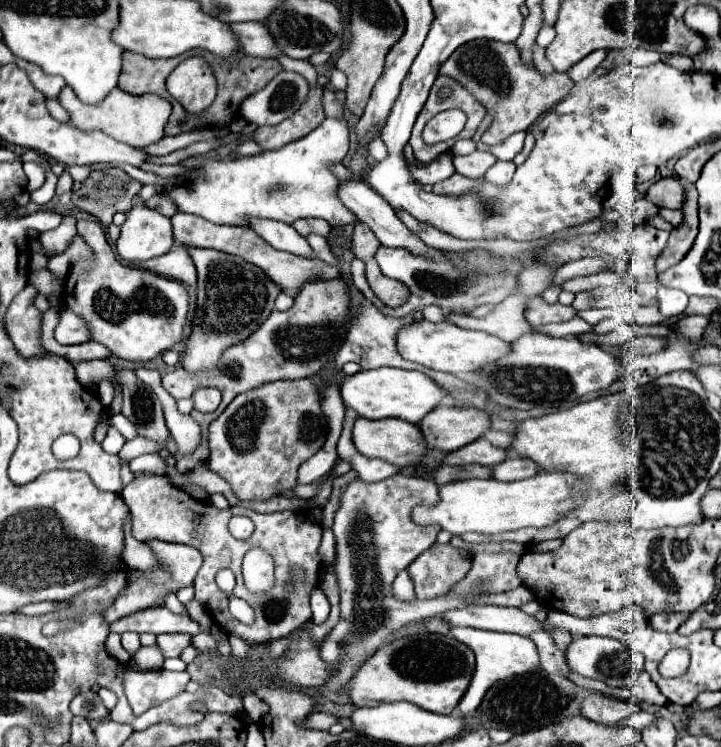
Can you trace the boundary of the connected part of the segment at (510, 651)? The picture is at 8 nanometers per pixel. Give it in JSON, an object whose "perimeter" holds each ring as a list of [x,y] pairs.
{"perimeter":[[[458,627],[458,641],[466,643],[476,655],[476,669],[474,669],[472,683],[470,683],[466,695],[462,697],[460,705],[458,705],[458,709],[464,717],[472,715],[478,709],[486,691],[494,683],[498,683],[502,679],[508,679],[508,677],[514,677],[514,675],[530,673],[530,671],[540,667],[538,649],[534,647],[534,641],[530,637],[522,637],[522,635],[514,635],[514,633],[496,633],[496,631],[484,631],[484,629]]]}

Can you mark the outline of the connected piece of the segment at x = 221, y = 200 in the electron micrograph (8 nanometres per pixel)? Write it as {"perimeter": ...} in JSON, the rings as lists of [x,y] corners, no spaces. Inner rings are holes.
{"perimeter":[[[324,119],[324,123],[320,127],[316,127],[312,133],[308,133],[306,137],[302,137],[294,143],[288,143],[286,147],[282,147],[278,151],[264,151],[260,155],[238,157],[234,161],[226,161],[226,159],[206,161],[202,165],[204,179],[188,183],[190,191],[172,191],[166,195],[174,199],[174,203],[178,205],[180,211],[200,215],[212,223],[246,227],[244,217],[252,215],[252,217],[272,217],[272,219],[278,219],[284,223],[294,223],[296,219],[306,219],[306,217],[320,217],[320,219],[328,221],[332,227],[348,225],[348,223],[354,223],[356,217],[338,199],[337,190],[340,181],[330,171],[330,167],[340,163],[346,157],[346,153],[348,153],[348,123],[344,119]]]}

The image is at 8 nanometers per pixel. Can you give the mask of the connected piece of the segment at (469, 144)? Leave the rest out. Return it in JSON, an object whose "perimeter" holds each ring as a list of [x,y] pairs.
{"perimeter":[[[462,139],[462,141],[456,141],[454,145],[452,145],[452,153],[454,155],[468,155],[468,153],[472,153],[476,149],[476,141],[472,141],[472,139]]]}

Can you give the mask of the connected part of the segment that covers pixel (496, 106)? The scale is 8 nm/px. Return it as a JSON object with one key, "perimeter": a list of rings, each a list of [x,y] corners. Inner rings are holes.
{"perimeter":[[[486,39],[462,45],[458,53],[452,53],[440,67],[440,75],[456,79],[486,107],[486,111],[492,111],[494,119],[480,139],[486,145],[498,145],[512,133],[526,131],[542,113],[554,109],[556,103],[562,101],[574,87],[574,81],[566,73],[542,75],[534,65],[522,63],[520,51],[514,43],[506,45]]]}

